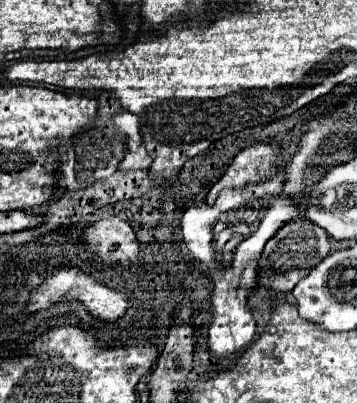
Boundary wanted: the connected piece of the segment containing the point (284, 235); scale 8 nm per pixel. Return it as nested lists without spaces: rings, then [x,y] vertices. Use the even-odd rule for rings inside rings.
[[[305,219],[287,223],[265,245],[265,251],[259,261],[259,285],[271,291],[291,291],[305,275],[309,275],[313,267],[317,267],[317,263],[321,263],[321,259],[329,255],[329,249],[329,237],[321,227],[307,223]]]

